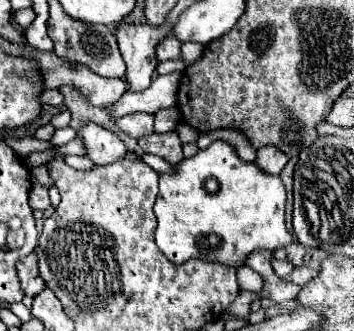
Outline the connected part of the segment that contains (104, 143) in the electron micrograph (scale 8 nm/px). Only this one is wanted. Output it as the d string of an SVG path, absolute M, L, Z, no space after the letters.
M89 123L83 129L79 129L77 135L83 139L87 155L95 165L115 163L117 159L129 153L125 143L113 131L107 131L105 127L99 127L95 123Z

